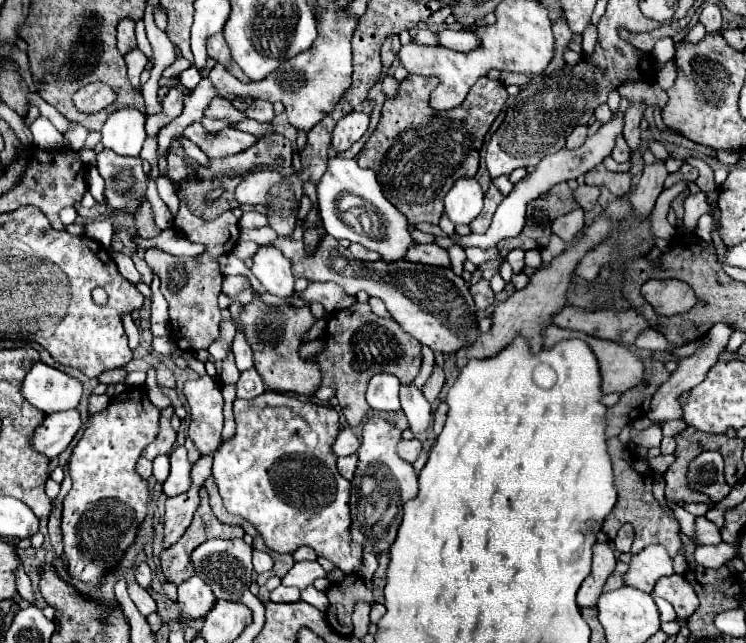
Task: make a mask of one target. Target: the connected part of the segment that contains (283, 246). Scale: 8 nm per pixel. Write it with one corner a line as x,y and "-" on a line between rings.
329,234
323,236
317,252
313,256
305,254
303,242
293,242
291,238
279,236
273,246
277,246
285,258
291,262
293,274
303,276
309,282
335,282
347,294
357,294
365,290
369,296
377,296
385,302
393,320
421,344
429,346
441,354
453,354
461,348
473,346
479,338
477,316
475,316
475,302
469,294
469,286
463,278
455,276
451,268
435,268
423,266
413,262
393,262
385,264
377,262
359,262
351,256
349,248
339,246
335,238

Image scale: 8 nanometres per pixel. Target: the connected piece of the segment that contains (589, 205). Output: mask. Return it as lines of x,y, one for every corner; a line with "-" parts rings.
587,184
579,186
579,188
573,192
575,200
581,204
583,210
593,210
593,206
595,206
597,200
599,200
599,194
601,194
599,188
595,188
595,186
587,186

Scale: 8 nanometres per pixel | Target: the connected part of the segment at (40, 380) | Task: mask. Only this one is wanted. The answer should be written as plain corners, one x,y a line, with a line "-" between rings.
37,362
25,376
21,394
35,408
51,414
75,408
83,394
83,386
79,380
63,374
61,370

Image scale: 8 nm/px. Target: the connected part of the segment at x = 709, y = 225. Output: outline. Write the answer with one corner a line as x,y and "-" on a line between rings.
703,214
699,218
699,228
695,234
699,234
705,242
711,242
711,230
713,230
713,218
711,218
711,214

